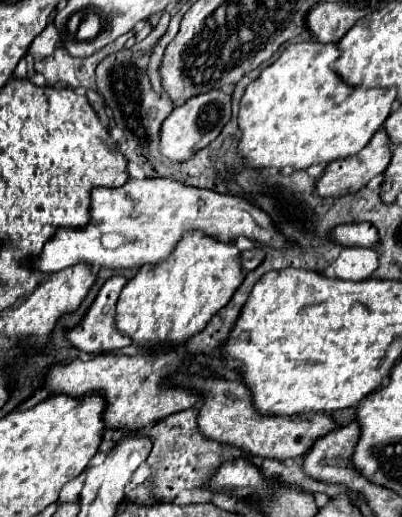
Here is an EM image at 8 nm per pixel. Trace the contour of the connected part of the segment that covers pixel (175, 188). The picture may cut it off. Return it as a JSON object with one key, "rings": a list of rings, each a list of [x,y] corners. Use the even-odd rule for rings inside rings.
{"rings":[[[129,179],[123,187],[117,189],[105,189],[105,187],[95,187],[91,191],[91,221],[83,229],[59,229],[55,237],[51,237],[45,243],[45,253],[41,253],[31,265],[39,271],[45,273],[57,273],[65,267],[71,267],[75,263],[89,263],[97,267],[113,267],[113,269],[131,269],[131,267],[141,267],[141,265],[153,265],[159,263],[161,259],[167,259],[175,245],[179,243],[181,235],[189,229],[199,229],[205,231],[207,235],[213,235],[217,241],[229,243],[235,241],[239,235],[245,235],[251,241],[265,243],[275,249],[289,247],[291,243],[277,231],[273,221],[269,219],[267,213],[257,209],[255,205],[247,203],[245,199],[233,197],[233,195],[221,195],[209,189],[197,189],[189,185],[181,185],[171,179]]]}

